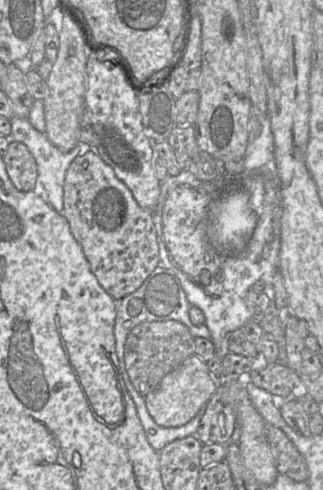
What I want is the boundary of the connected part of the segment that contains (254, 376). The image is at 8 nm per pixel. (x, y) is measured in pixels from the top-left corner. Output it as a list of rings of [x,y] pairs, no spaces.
[[[278,363],[268,364],[263,369],[251,370],[251,382],[272,395],[287,397],[300,381],[291,368]]]

